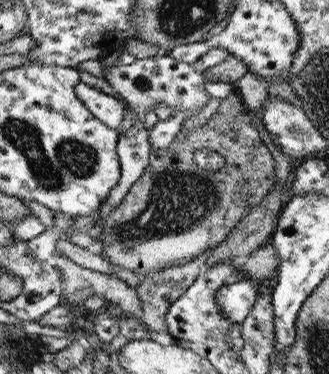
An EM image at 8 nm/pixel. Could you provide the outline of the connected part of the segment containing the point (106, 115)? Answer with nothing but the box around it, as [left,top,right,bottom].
[75,83,124,129]

